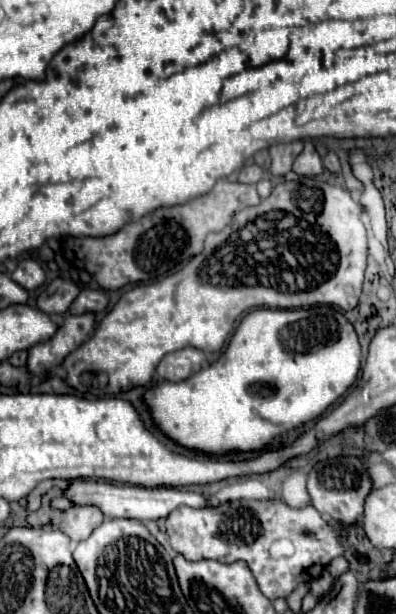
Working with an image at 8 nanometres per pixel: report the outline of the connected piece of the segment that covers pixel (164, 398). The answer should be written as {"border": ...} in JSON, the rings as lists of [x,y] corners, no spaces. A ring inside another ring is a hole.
{"border":[[[327,305],[309,309],[263,307],[247,313],[241,319],[221,357],[221,365],[219,361],[211,363],[209,367],[193,373],[193,377],[179,383],[157,383],[145,393],[143,399],[151,407],[151,415],[157,427],[187,449],[211,455],[255,451],[271,443],[279,433],[313,421],[321,413],[325,413],[327,407],[333,405],[355,383],[359,367],[361,345],[353,325],[345,319],[343,313]]]}

